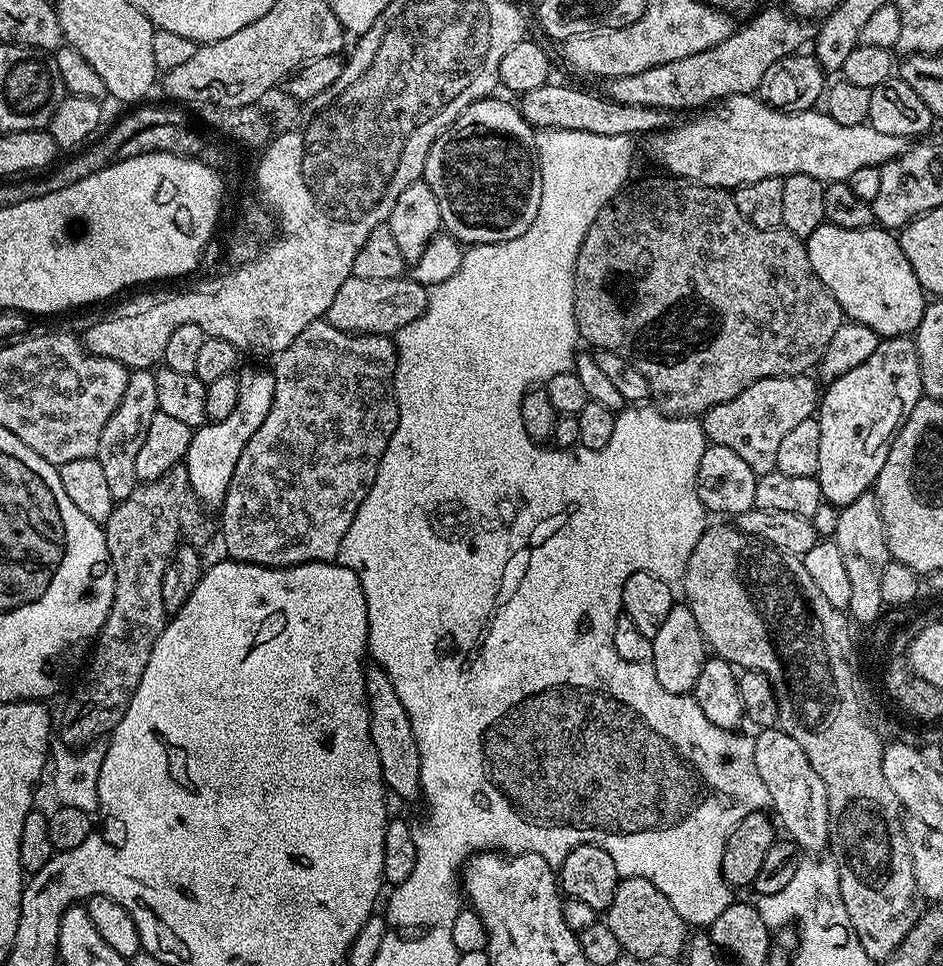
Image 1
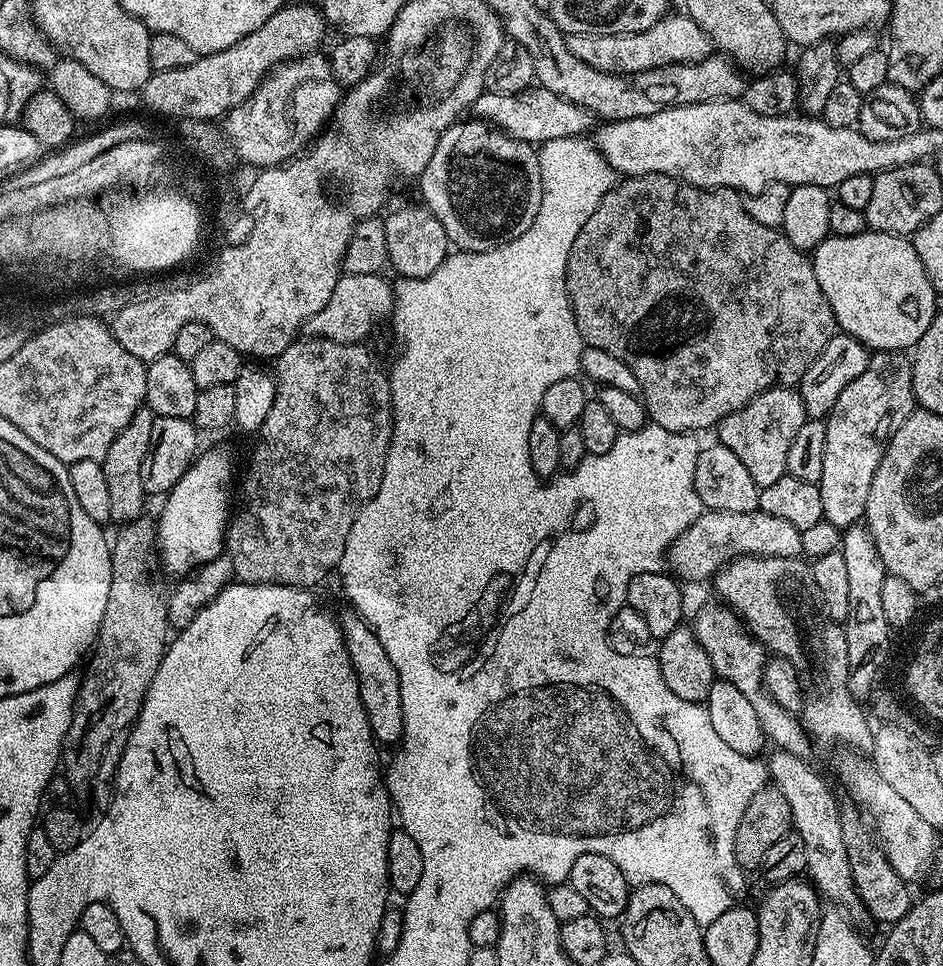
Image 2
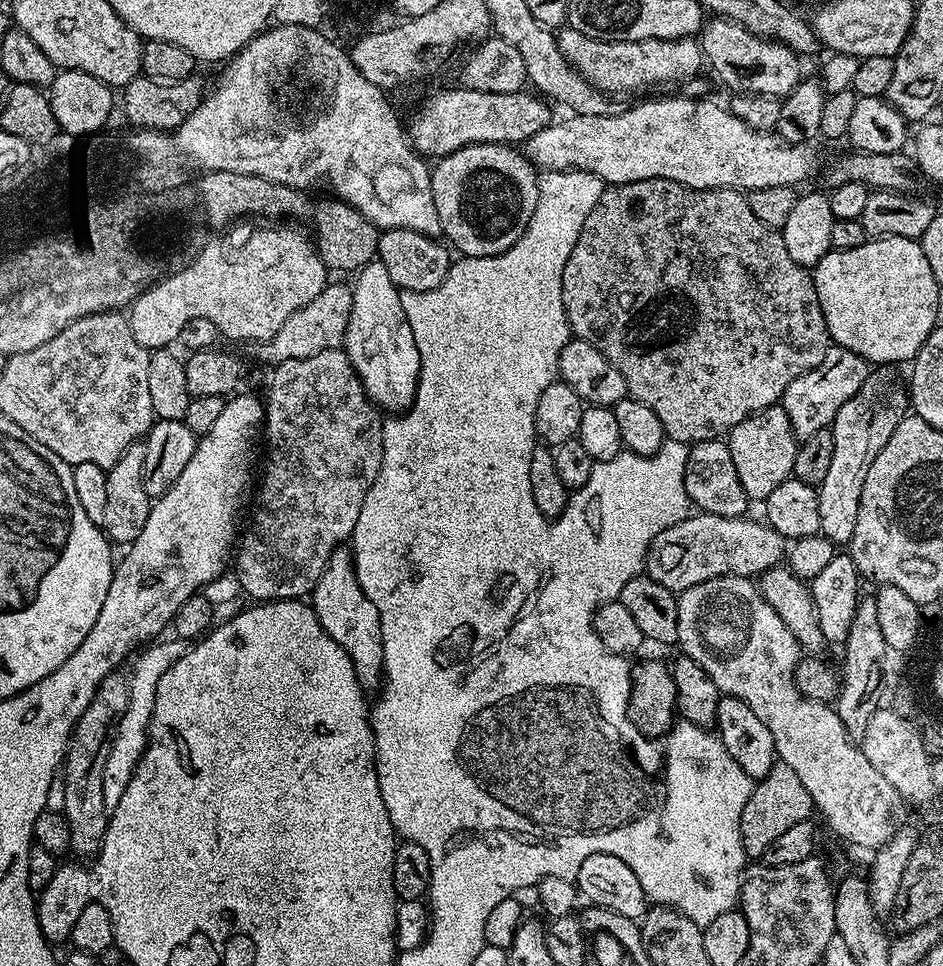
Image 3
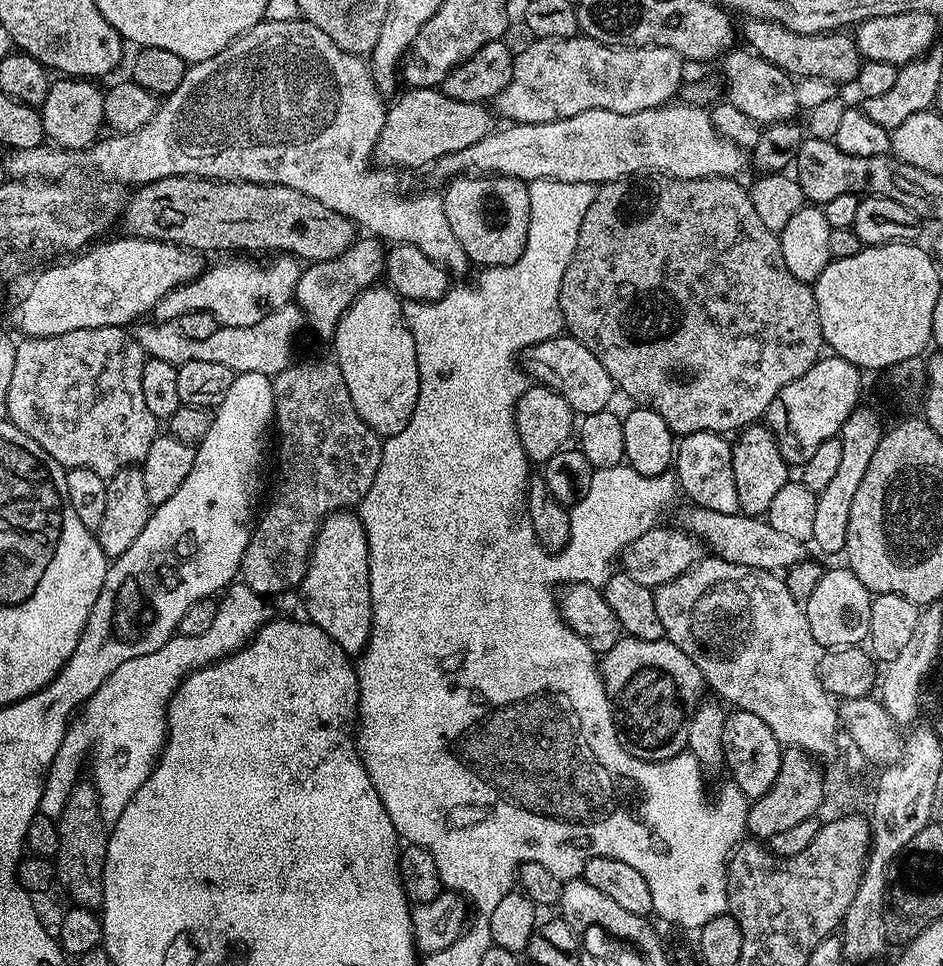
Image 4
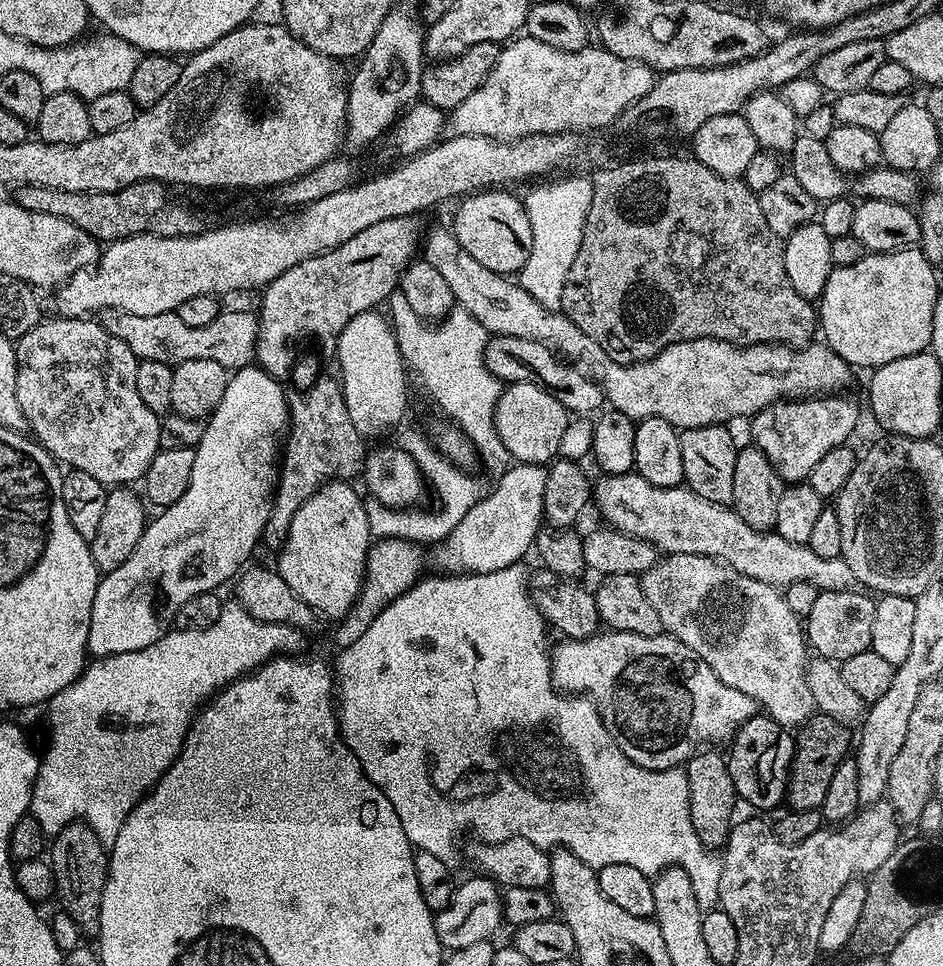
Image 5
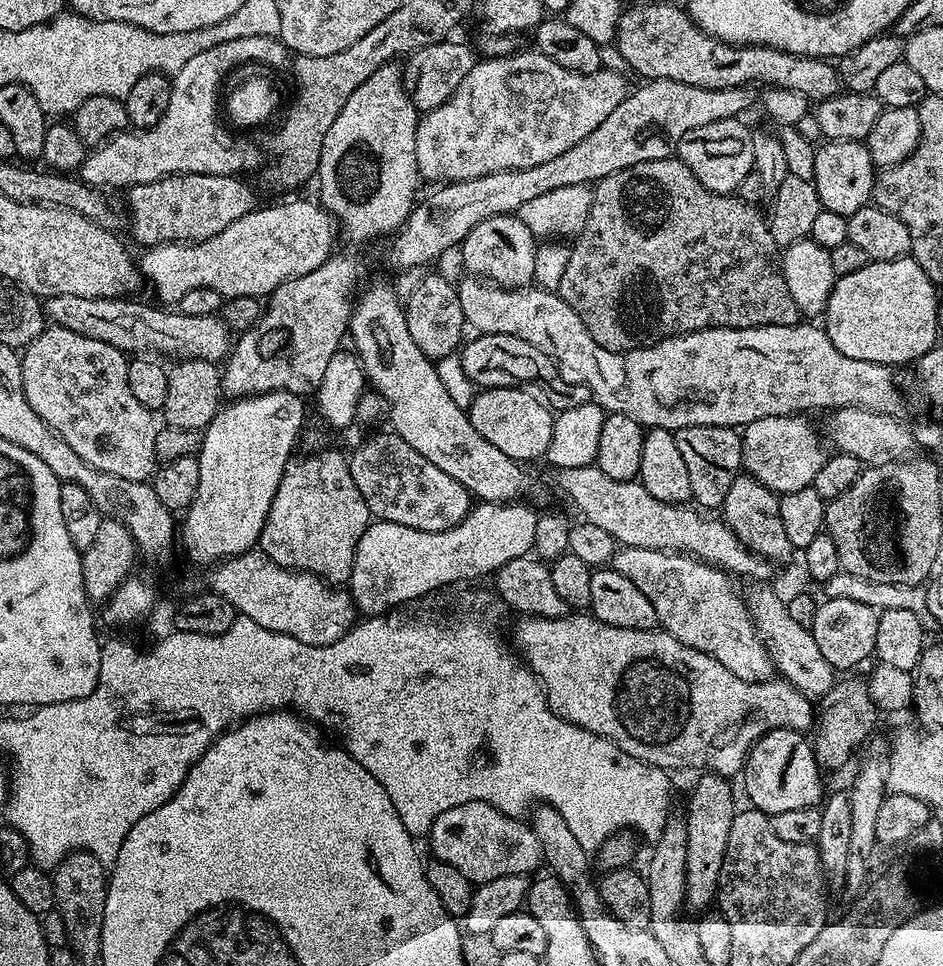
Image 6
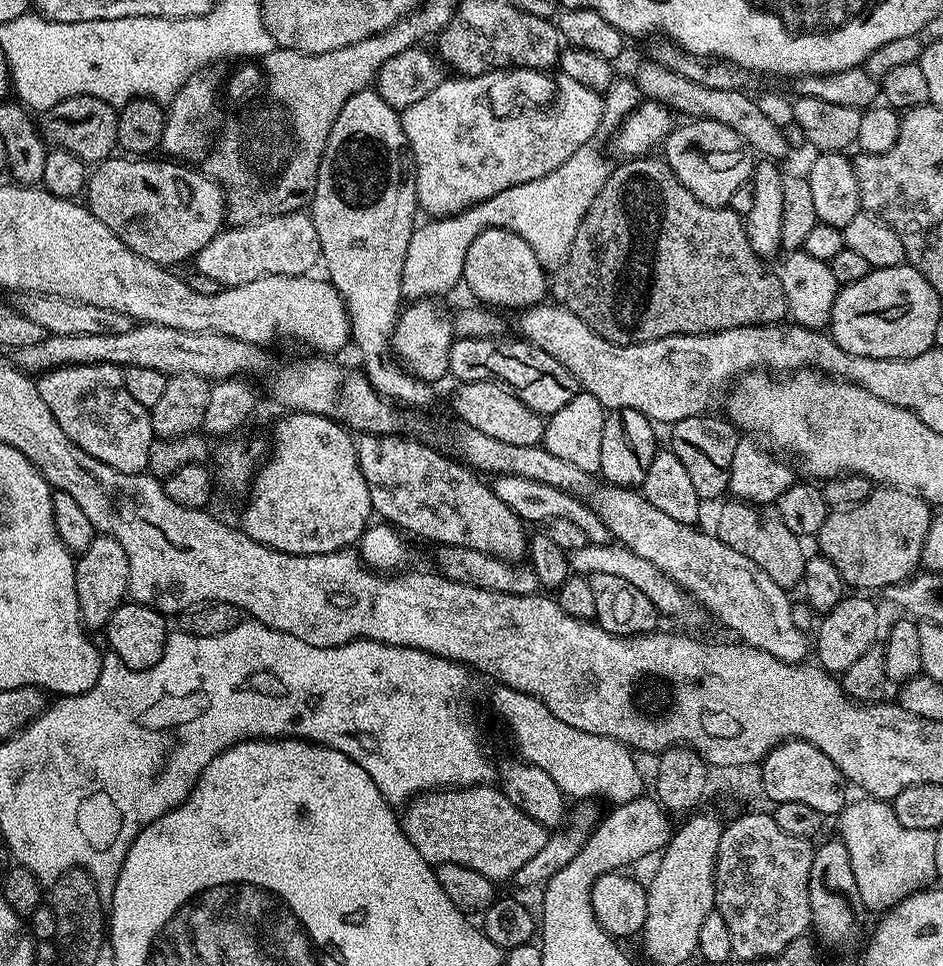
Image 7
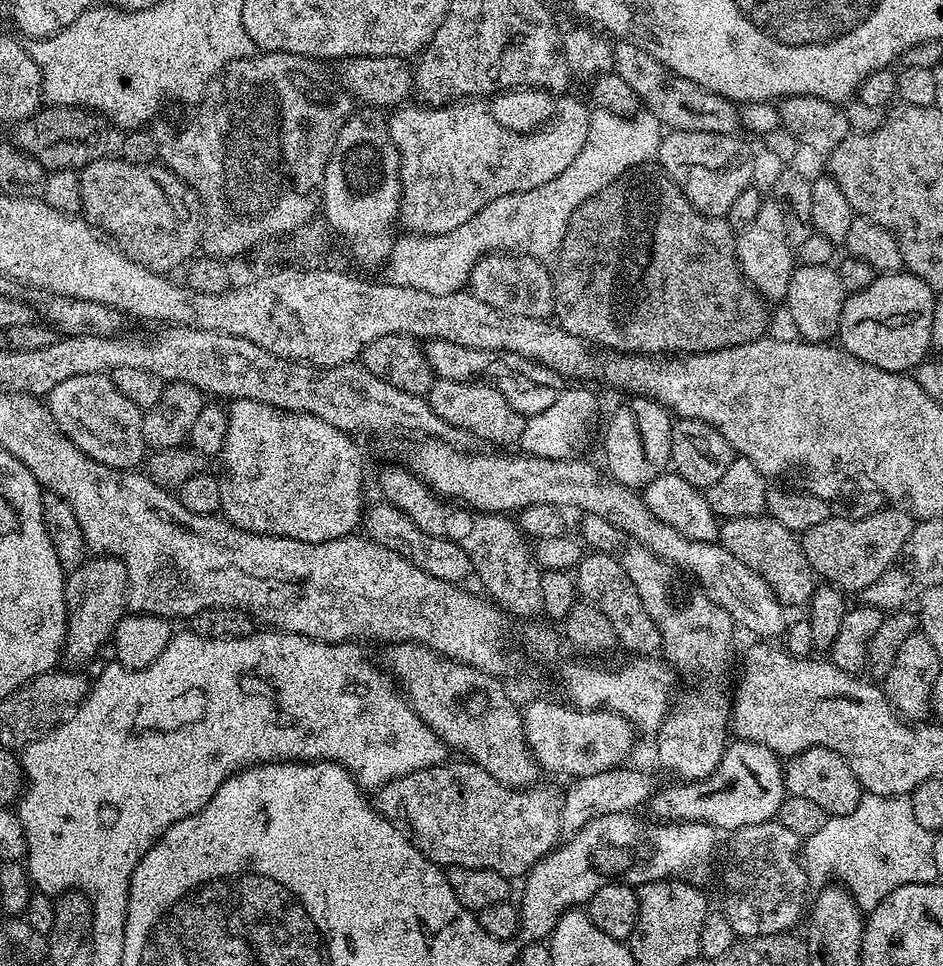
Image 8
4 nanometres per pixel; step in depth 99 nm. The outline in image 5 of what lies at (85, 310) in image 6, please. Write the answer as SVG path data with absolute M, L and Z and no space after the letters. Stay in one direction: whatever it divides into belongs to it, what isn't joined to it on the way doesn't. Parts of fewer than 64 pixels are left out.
M103 308L98 314L98 319L103 328L110 330L110 334L114 334L114 338L119 338L122 342L126 342L126 346L130 346L137 361L166 362L175 366L182 362L190 362L194 358L210 358L210 362L218 362L229 370L246 368L253 363L256 354L256 335L260 329L260 321L255 311L228 312L228 310L221 310L218 318L214 318L214 322L209 322L207 326L186 326L186 322L182 322L182 318L178 318L175 312L130 314L126 310L114 310L113 308Z

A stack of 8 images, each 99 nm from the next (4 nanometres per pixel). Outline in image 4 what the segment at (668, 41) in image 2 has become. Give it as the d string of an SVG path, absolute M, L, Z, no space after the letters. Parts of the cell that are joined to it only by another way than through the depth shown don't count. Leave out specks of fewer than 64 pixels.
M577 34L566 38L549 40L533 39L532 44L515 53L512 73L508 85L494 97L494 108L508 122L533 124L534 122L554 122L582 114L582 110L614 110L614 114L634 114L638 110L661 108L681 91L685 83L684 57L674 50L662 46L617 46L600 44L588 36Z

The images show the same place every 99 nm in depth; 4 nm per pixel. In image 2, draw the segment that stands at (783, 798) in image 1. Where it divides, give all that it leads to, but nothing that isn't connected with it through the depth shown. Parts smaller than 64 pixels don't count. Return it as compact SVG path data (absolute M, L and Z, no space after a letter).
M775 749L773 753L771 758L767 759L766 770L769 779L790 804L793 831L797 832L799 837L802 838L806 849L807 866L805 871L809 881L823 899L832 900L854 916L865 917L867 912L864 908L864 903L861 902L857 888L854 886L853 876L850 874L850 860L846 855L846 844L843 841L839 802L836 802L836 798L825 780L808 764L809 761L807 759L780 749Z

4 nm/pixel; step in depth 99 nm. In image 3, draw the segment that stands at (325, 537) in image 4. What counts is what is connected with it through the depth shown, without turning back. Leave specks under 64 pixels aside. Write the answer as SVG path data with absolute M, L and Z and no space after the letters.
M341 546L332 552L332 557L322 570L322 578L318 578L318 582L312 587L310 603L316 611L322 630L326 630L326 634L330 634L330 638L334 638L334 642L338 642L342 650L346 650L350 662L354 662L354 674L365 693L375 693L384 683L382 622L378 606L370 602L358 582L352 554L347 547Z

